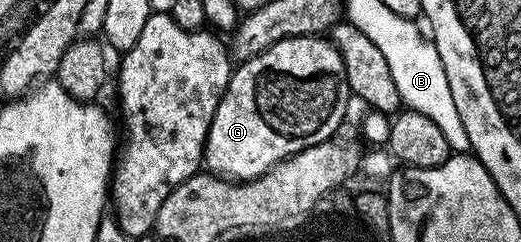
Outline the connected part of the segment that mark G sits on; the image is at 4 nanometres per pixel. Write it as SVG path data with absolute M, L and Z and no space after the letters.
M327 37L284 38L266 48L248 62L239 63L228 81L228 90L222 96L210 124L204 145L207 173L229 180L247 180L266 173L274 164L302 152L319 142L327 142L344 122L350 91L346 68L338 48Z

